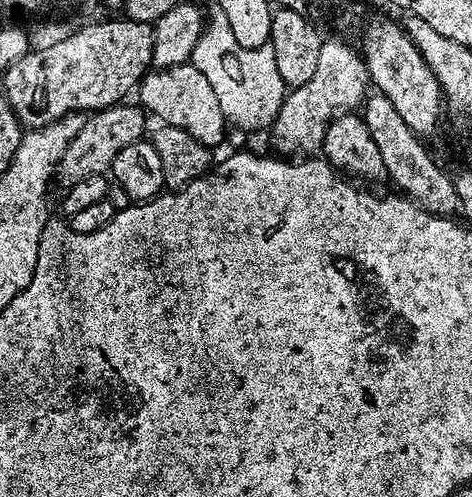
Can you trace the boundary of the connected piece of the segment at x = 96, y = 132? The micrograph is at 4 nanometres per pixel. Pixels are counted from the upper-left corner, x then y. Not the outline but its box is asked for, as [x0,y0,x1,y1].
[55,103,149,186]

